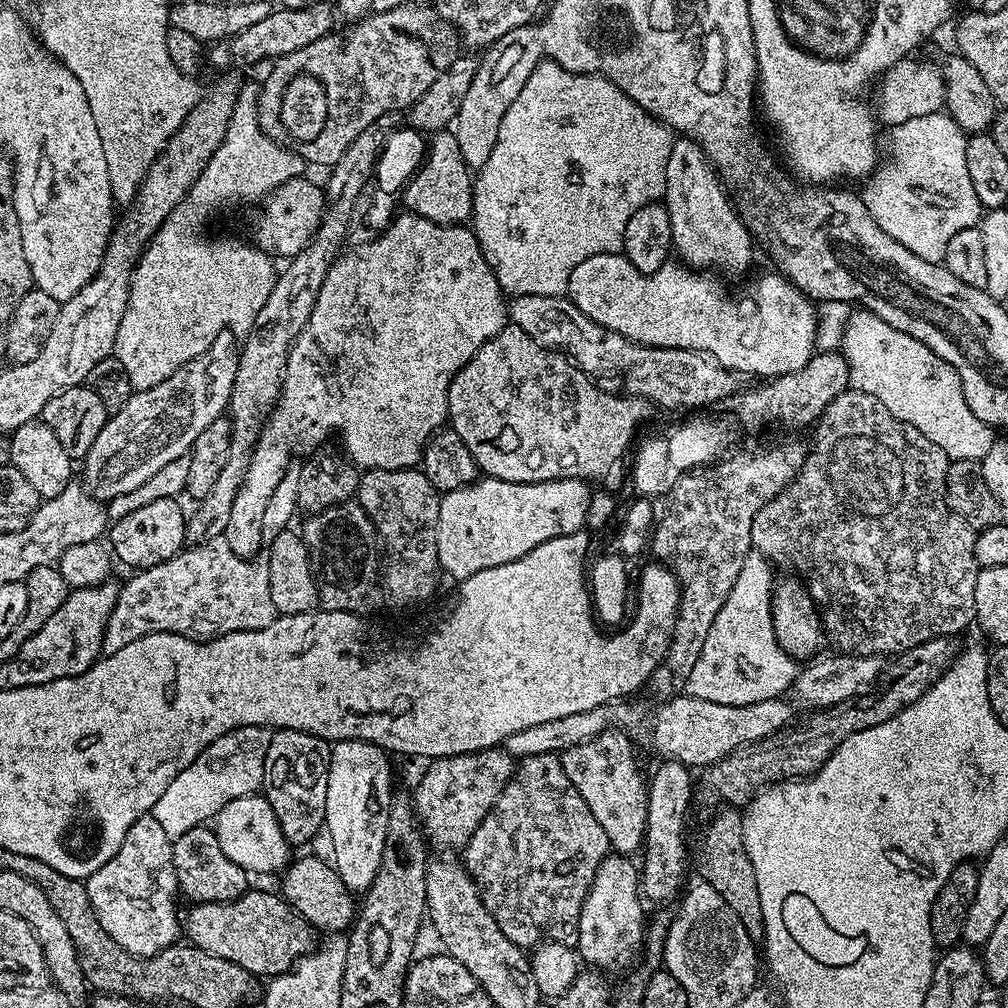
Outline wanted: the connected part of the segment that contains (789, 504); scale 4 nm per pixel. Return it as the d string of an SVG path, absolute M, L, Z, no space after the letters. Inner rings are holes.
M849 387L847 392L838 394L838 398L834 398L834 402L826 406L826 410L814 425L814 431L816 433L812 436L812 448L810 444L799 474L788 483L783 492L779 492L773 500L766 502L762 510L758 510L758 514L754 514L753 549L763 554L769 562L776 562L780 556L782 563L789 564L797 572L793 573L802 581L817 606L825 637L829 641L833 640L841 653L888 658L924 644L935 636L952 636L962 631L967 624L971 625L976 614L974 582L978 582L980 573L974 558L976 532L965 520L955 516L948 509L948 503L944 501L944 483L950 463L948 456L942 450L938 450L938 446L930 442L930 438L914 430L914 426L894 418L894 414L890 414L890 410L886 410L886 406L878 402L878 398L860 392L854 387Z

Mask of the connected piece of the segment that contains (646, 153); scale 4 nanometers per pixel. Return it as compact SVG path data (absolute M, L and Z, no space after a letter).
M543 60L526 78L526 86L522 86L518 98L510 102L510 110L502 118L502 126L498 126L498 142L486 160L486 166L478 169L472 185L472 215L470 227L475 232L480 249L488 260L488 265L496 272L500 287L509 297L517 296L564 296L568 290L570 274L578 262L586 262L586 258L594 258L594 254L619 253L624 246L626 222L630 222L630 214L647 204L655 204L664 195L666 186L666 164L670 158L673 133L661 124L642 106L638 106L614 82L601 76L578 74L558 66L552 60Z

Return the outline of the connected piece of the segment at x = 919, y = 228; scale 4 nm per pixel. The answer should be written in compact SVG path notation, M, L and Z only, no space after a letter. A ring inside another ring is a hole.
M944 110L910 118L889 132L888 157L867 177L864 205L894 242L902 242L926 262L939 264L948 238L973 227L982 215L978 198L972 195L970 174L966 174L966 133Z

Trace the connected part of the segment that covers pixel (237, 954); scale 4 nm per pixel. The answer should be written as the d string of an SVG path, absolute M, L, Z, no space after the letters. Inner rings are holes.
M249 890L230 902L192 904L188 917L185 915L182 920L187 943L206 954L214 954L214 958L226 958L226 962L242 966L254 978L282 975L295 960L317 947L318 936L308 921L297 916L287 901L273 892Z

